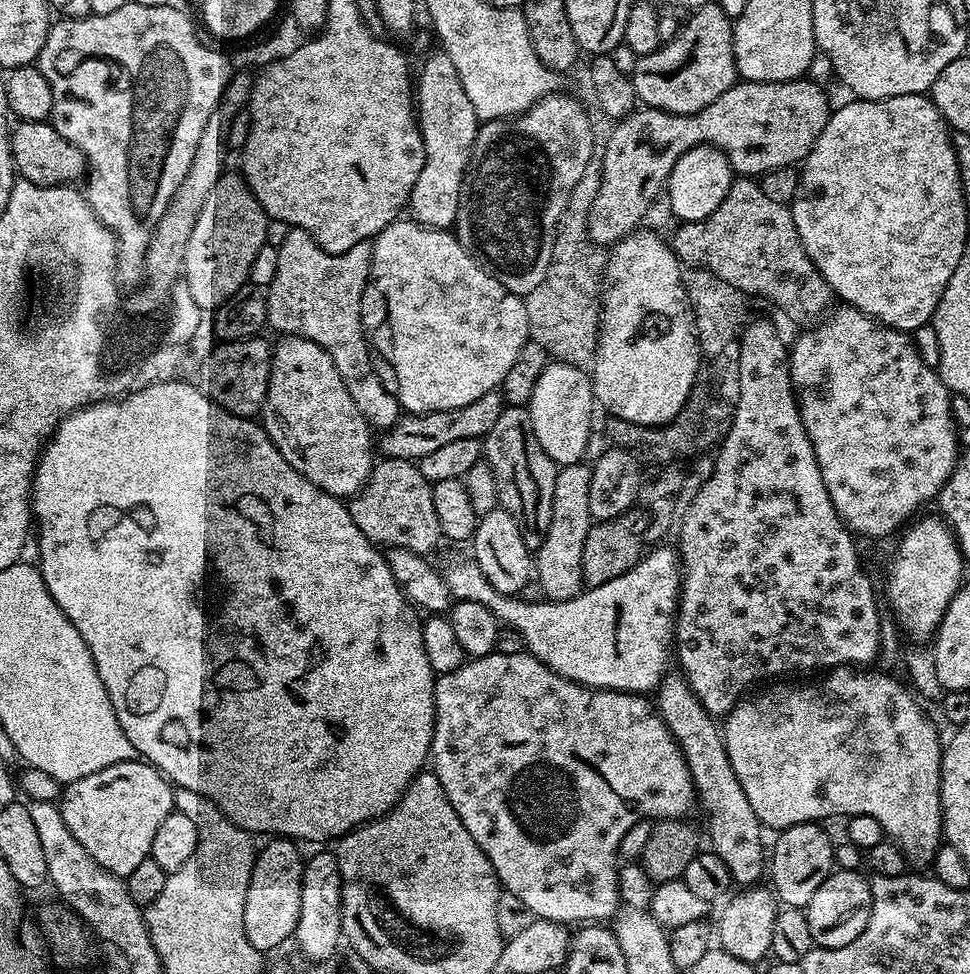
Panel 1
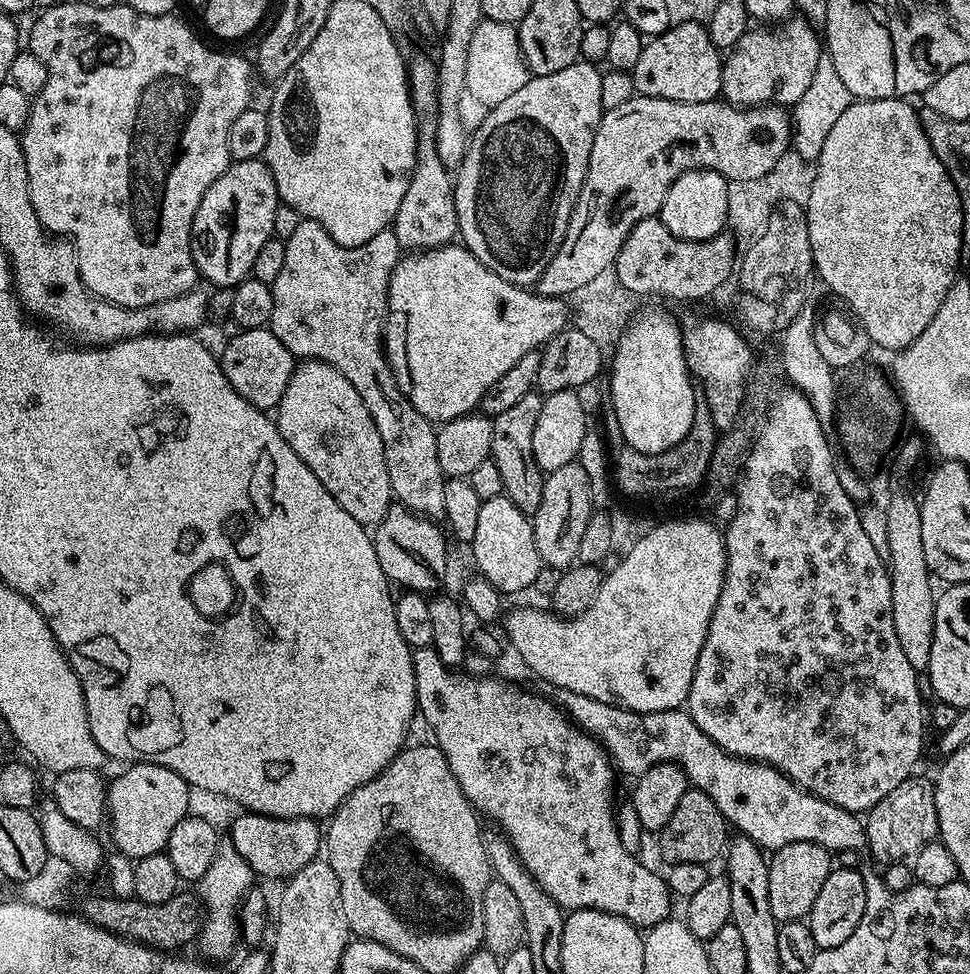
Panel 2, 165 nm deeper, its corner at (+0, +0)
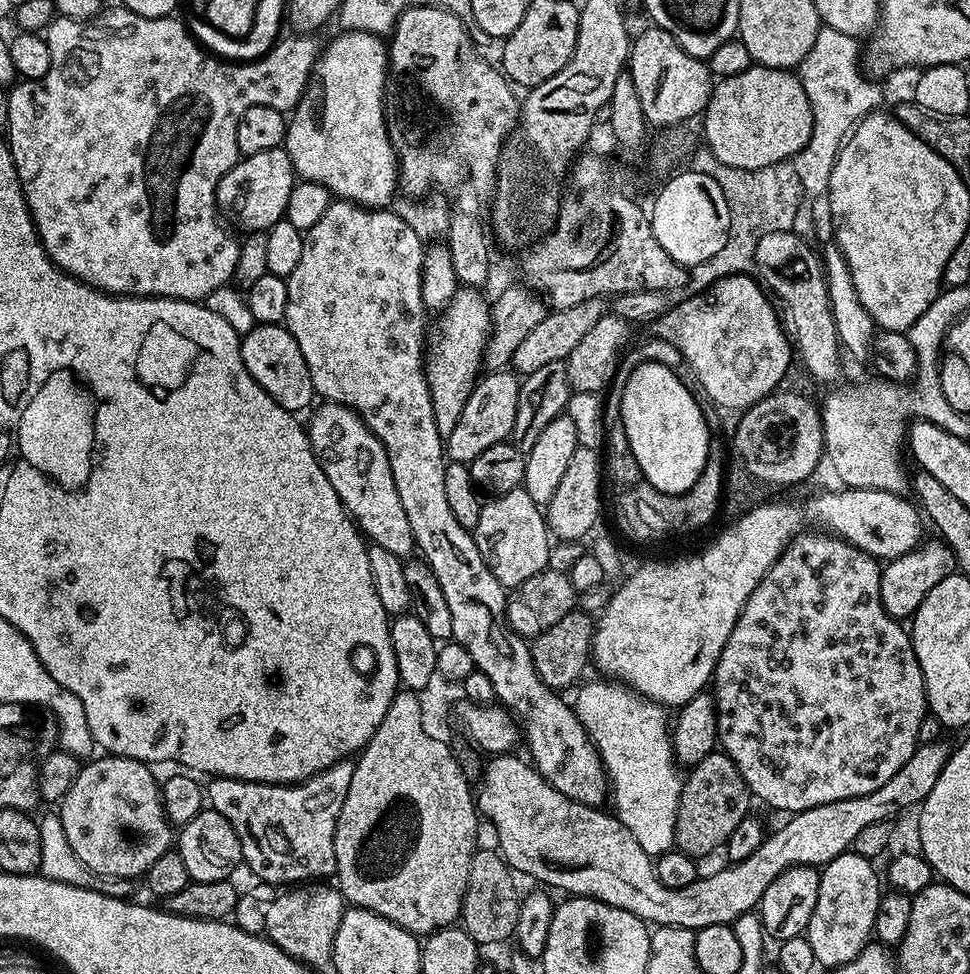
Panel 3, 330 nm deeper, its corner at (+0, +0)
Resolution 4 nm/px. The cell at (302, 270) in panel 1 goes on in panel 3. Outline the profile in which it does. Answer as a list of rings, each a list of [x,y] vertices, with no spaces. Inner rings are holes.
[[[333,199],[329,208],[318,222],[308,231],[304,232],[304,245],[302,246],[302,258],[298,261],[298,266],[294,266],[294,274],[286,277],[288,282],[288,297],[286,298],[286,314],[283,323],[286,325],[289,334],[298,342],[298,350],[302,350],[302,358],[306,358],[306,366],[310,370],[312,379],[312,390],[317,397],[323,398],[330,404],[344,404],[347,408],[353,408],[356,413],[363,418],[366,426],[382,442],[382,446],[388,452],[390,458],[390,470],[394,474],[394,486],[398,490],[398,498],[402,498],[402,506],[406,510],[406,519],[410,522],[410,530],[414,530],[414,538],[419,555],[425,564],[432,568],[434,578],[438,578],[438,586],[442,586],[442,594],[446,594],[446,606],[450,606],[450,618],[454,622],[452,640],[455,643],[466,646],[470,650],[470,658],[474,658],[476,671],[486,674],[490,682],[494,685],[496,700],[503,707],[507,708],[516,717],[519,727],[522,729],[523,743],[528,743],[527,755],[534,765],[540,777],[558,794],[566,794],[574,802],[582,802],[591,808],[599,808],[609,799],[610,789],[608,787],[608,776],[604,773],[604,763],[600,761],[600,756],[596,753],[596,747],[592,745],[592,740],[586,734],[580,719],[576,717],[576,709],[571,703],[559,700],[557,693],[548,688],[542,678],[534,670],[532,661],[532,650],[529,641],[517,632],[513,632],[508,625],[507,605],[509,597],[506,589],[494,578],[494,574],[486,566],[482,554],[478,554],[475,535],[469,529],[458,526],[458,518],[454,518],[450,506],[446,503],[446,478],[444,477],[444,466],[446,463],[446,444],[438,434],[438,426],[434,422],[434,406],[430,398],[428,380],[424,376],[424,366],[426,363],[426,340],[424,344],[424,314],[426,307],[422,298],[423,262],[426,255],[426,244],[420,240],[418,234],[406,224],[393,210],[388,208],[363,208],[361,204],[353,204],[351,200]]]

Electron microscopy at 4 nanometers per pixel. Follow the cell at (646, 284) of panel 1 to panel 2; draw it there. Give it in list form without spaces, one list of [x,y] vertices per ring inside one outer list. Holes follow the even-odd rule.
[[[668,312],[637,315],[615,345],[612,401],[624,443],[642,454],[658,454],[678,446],[696,422],[694,380],[684,356],[681,325]]]

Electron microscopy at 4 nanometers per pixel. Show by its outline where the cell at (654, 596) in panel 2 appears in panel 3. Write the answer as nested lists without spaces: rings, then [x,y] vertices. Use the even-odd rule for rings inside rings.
[[[841,487],[839,491],[820,492],[801,504],[753,506],[739,518],[733,519],[733,524],[701,552],[684,556],[681,560],[641,563],[639,570],[627,577],[622,583],[624,585],[609,598],[600,620],[598,616],[595,621],[590,653],[594,664],[604,671],[601,673],[605,677],[627,684],[655,704],[679,709],[680,705],[690,702],[690,698],[709,687],[716,675],[716,663],[726,646],[726,638],[730,638],[730,630],[734,630],[750,594],[754,594],[758,582],[762,582],[770,566],[774,566],[795,536],[805,530],[823,530],[853,544],[867,556],[875,556],[880,562],[897,560],[899,556],[913,552],[925,539],[921,509],[911,499],[904,500],[908,498],[901,493],[846,487]]]

